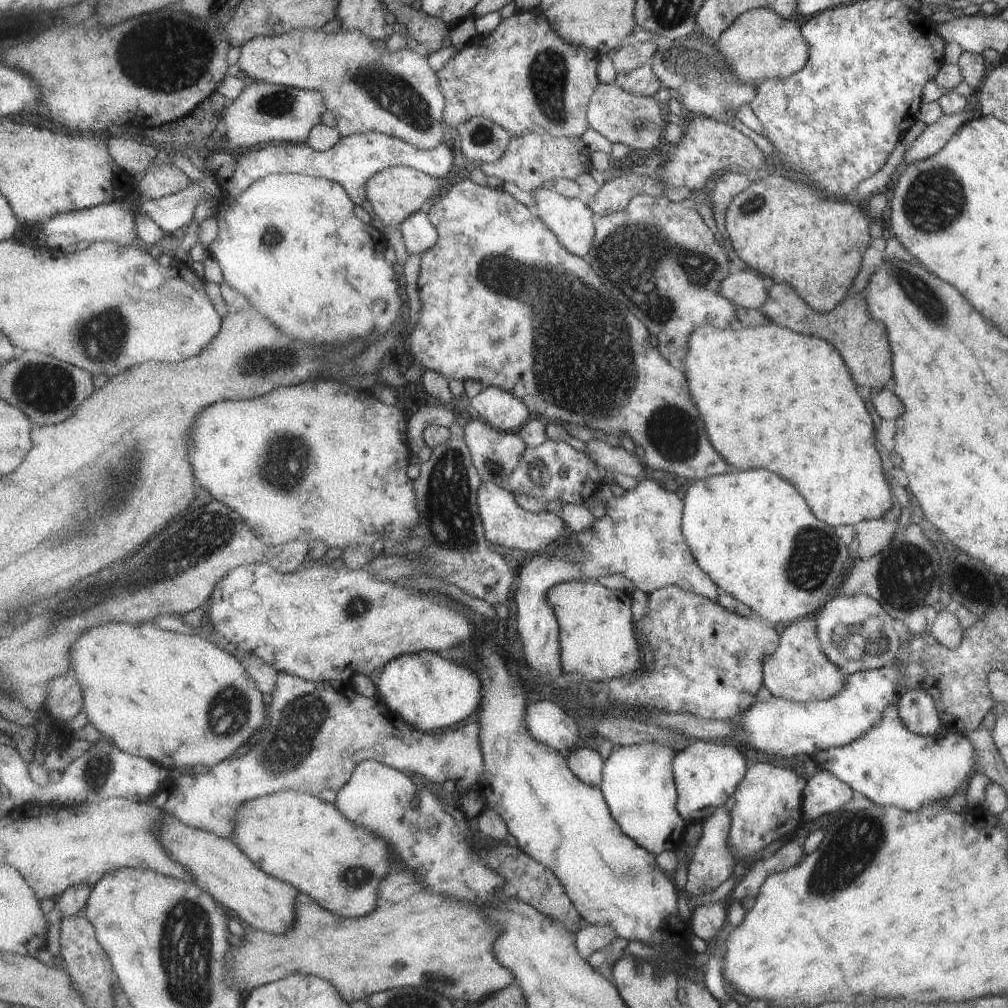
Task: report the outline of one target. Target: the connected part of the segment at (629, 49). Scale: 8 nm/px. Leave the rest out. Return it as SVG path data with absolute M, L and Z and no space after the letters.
M631 37L621 48L608 55L614 62L618 74L632 73L635 69L650 64L651 58L658 52L659 44L653 41L641 41Z

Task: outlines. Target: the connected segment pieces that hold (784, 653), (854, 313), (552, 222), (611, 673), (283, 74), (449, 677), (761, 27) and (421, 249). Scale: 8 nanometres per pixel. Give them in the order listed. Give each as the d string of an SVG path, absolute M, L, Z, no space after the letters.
M814 618L797 619L787 624L778 636L777 648L762 662L762 685L771 697L802 703L835 696L843 684L838 668L819 650Z
M781 282L767 283L766 299L759 308L768 320L798 335L817 337L828 342L841 357L852 381L857 386L867 386L873 391L880 391L892 378L890 352L883 325L872 321L866 313L866 302L860 294L843 300L828 313L816 313L811 310L794 290Z
M536 189L534 213L557 235L559 242L575 256L585 256L591 252L596 237L595 218L597 214L579 199L570 199L556 190Z
M579 579L569 582L562 582L561 584L555 585L548 594L548 602L554 608L558 623L560 626L560 643L562 646L562 665L564 666L564 672L566 673L579 673L582 674L587 680L593 680L593 682L601 683L607 679L613 677L627 677L640 670L643 662L642 647L637 643L635 638L635 632L633 630L633 622L631 622L631 608L625 606L625 602L613 592L613 589L599 584L596 580L588 579L588 581L582 582Z
M299 29L282 35L255 37L241 46L237 62L241 74L250 81L321 91L326 96L328 110L337 118L336 129L343 137L379 131L404 140L422 151L430 151L444 144L446 95L442 93L438 73L433 72L427 57L417 54L413 49L403 48L392 53L376 45L361 30L338 30L332 34L325 34L320 29Z
M435 651L397 657L385 666L376 683L379 696L393 714L424 733L461 724L475 712L482 695L478 674L471 666L455 664Z
M759 7L741 13L712 44L736 80L751 86L761 85L767 79L791 76L803 68L808 57L808 46L802 40L799 26L769 8Z
M419 211L409 217L401 226L407 254L421 255L434 248L439 242L439 233L430 216Z

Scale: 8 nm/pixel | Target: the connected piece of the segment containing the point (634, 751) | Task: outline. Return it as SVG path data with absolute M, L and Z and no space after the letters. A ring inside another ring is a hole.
M667 738L663 744L642 742L638 745L613 745L611 755L605 760L604 779L600 786L610 811L622 831L654 855L667 852L667 850L679 851L683 846L683 830L687 826L686 819L678 811L679 793L674 779L674 762L679 752L676 753L669 744L673 743Z

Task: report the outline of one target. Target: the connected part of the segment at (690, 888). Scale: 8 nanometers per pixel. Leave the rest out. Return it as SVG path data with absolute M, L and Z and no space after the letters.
M718 806L709 812L705 820L701 822L702 833L698 839L691 860L686 867L685 892L689 896L697 896L714 891L721 882L731 876L735 865L726 849L726 842L729 840L730 817L729 810Z

